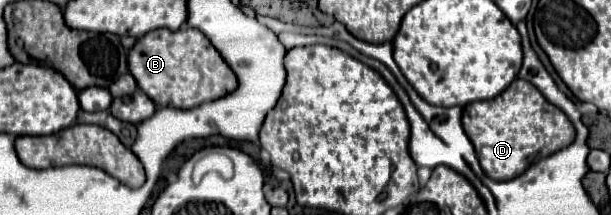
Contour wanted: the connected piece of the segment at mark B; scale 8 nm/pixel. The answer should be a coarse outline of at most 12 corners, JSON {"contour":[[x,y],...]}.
{"contour":[[155,29],[127,67],[161,107],[191,109],[237,89],[199,29]]}

